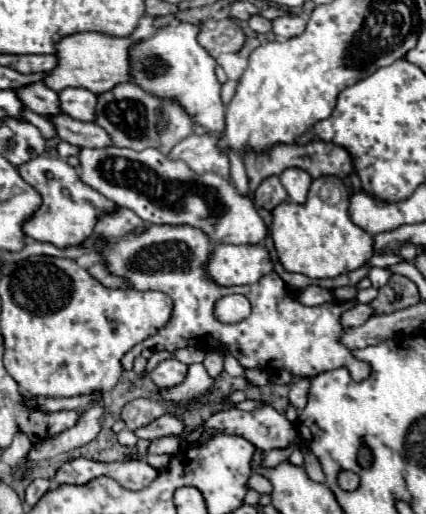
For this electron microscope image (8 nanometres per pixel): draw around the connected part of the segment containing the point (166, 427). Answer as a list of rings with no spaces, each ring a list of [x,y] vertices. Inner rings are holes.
[[[167,413],[167,415],[163,415],[161,419],[153,421],[151,425],[137,429],[135,435],[141,437],[141,439],[155,441],[155,439],[161,439],[161,437],[165,437],[165,435],[181,435],[183,431],[185,431],[183,419],[177,417],[177,415],[173,415],[173,413]]]

